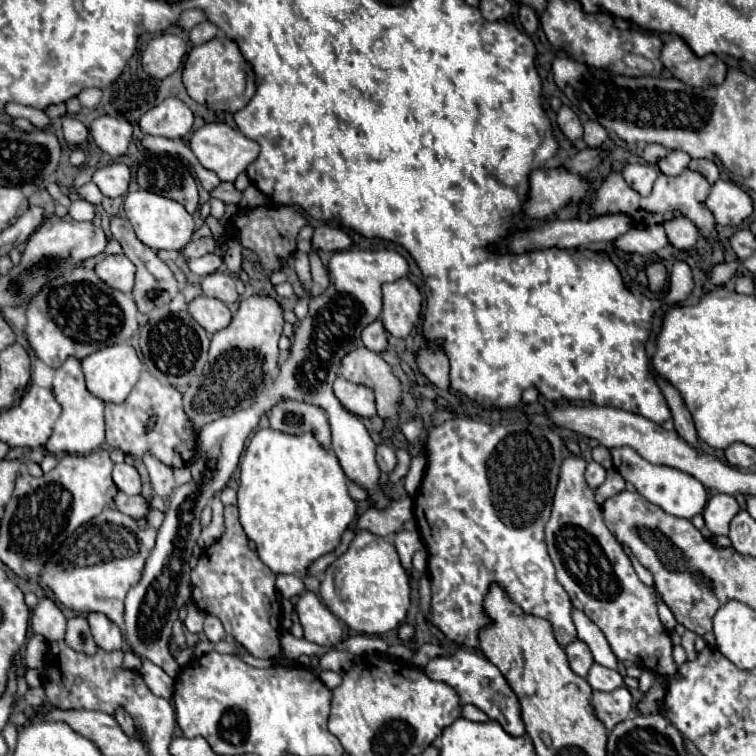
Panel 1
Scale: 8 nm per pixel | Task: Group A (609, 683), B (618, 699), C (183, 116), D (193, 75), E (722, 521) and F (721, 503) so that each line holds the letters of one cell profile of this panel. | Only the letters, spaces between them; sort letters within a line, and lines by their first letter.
A
B
C
D
E F

